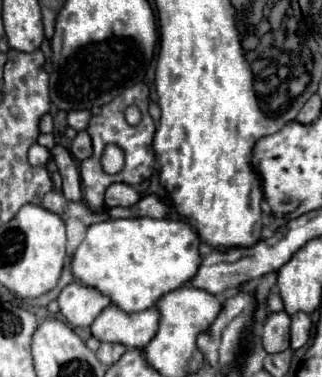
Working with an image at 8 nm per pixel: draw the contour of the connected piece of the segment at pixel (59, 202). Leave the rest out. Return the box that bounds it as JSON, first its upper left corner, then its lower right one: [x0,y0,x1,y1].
[41,191,67,215]

